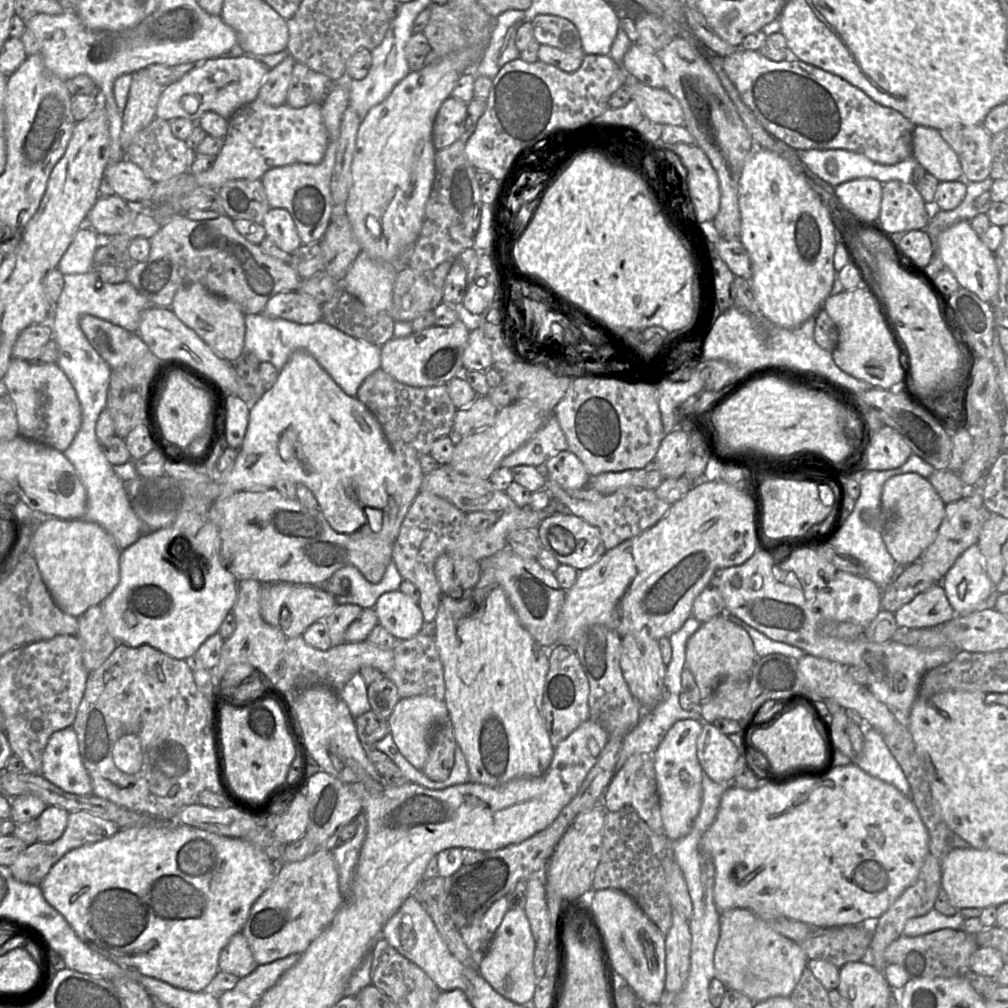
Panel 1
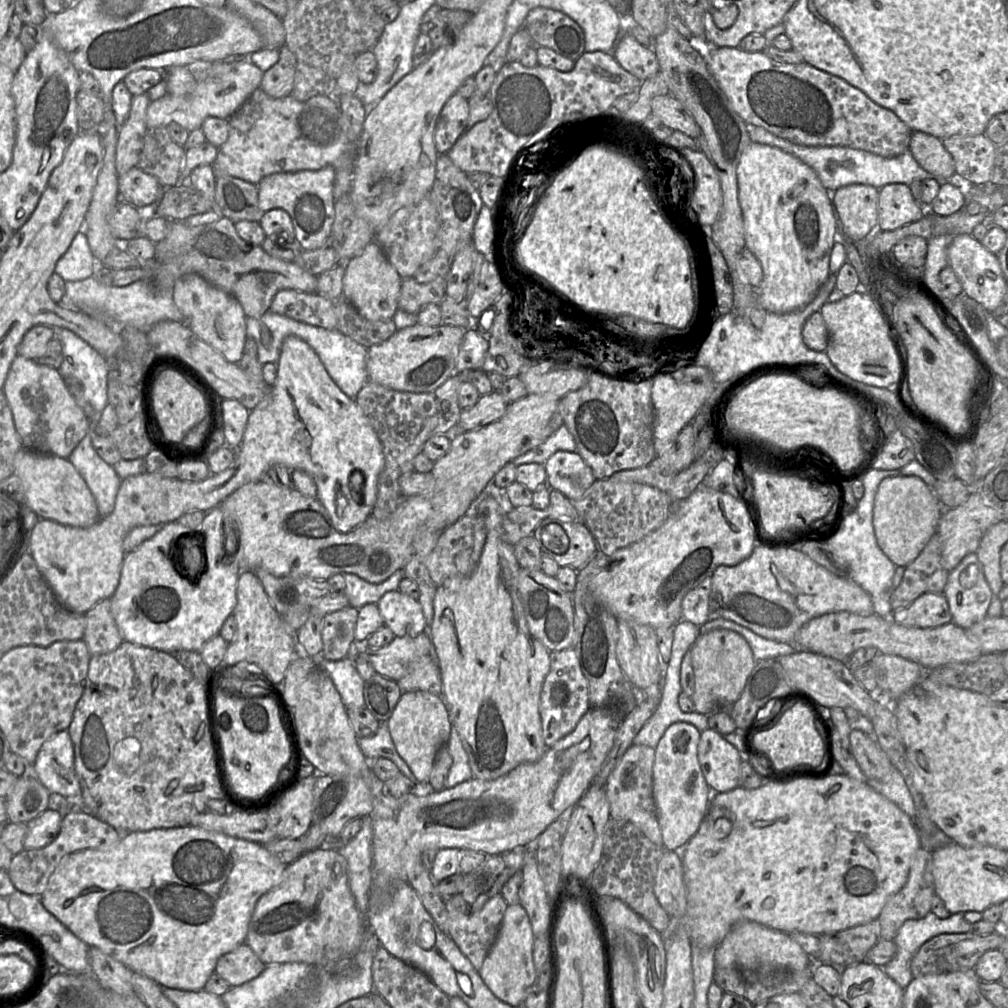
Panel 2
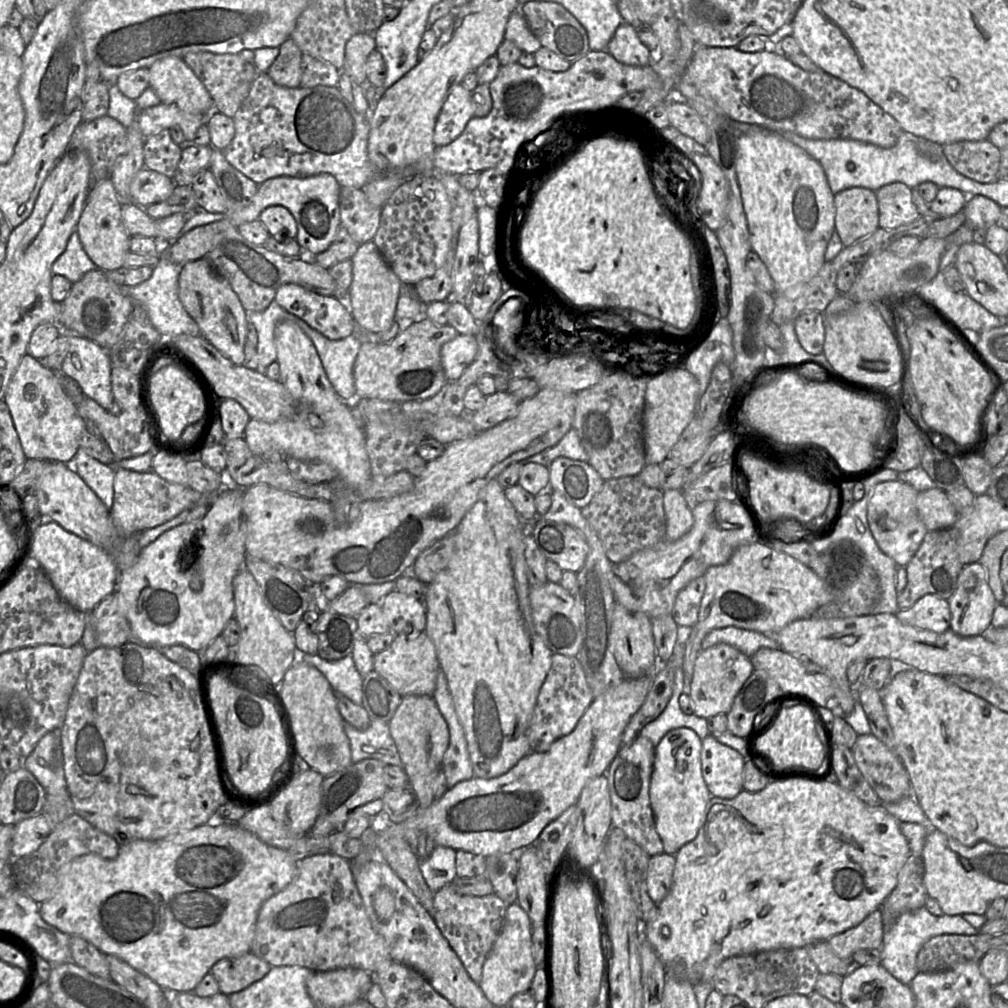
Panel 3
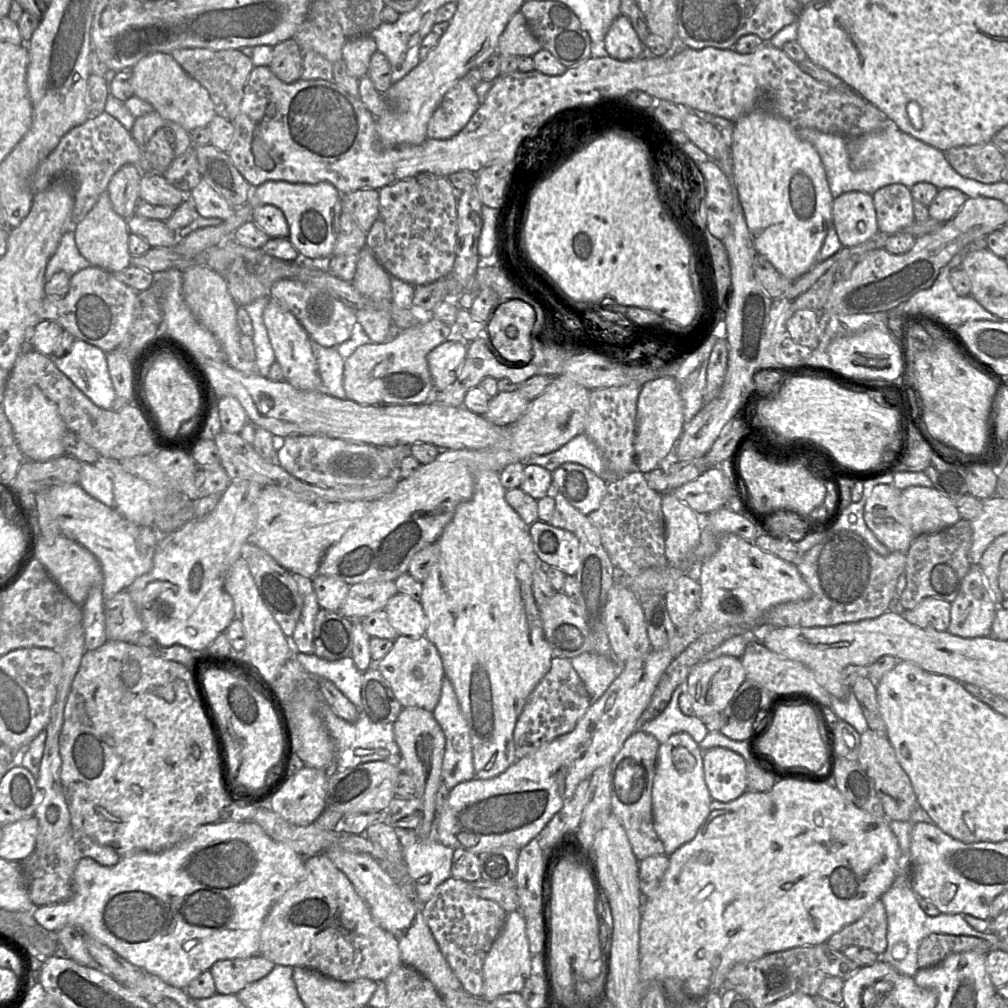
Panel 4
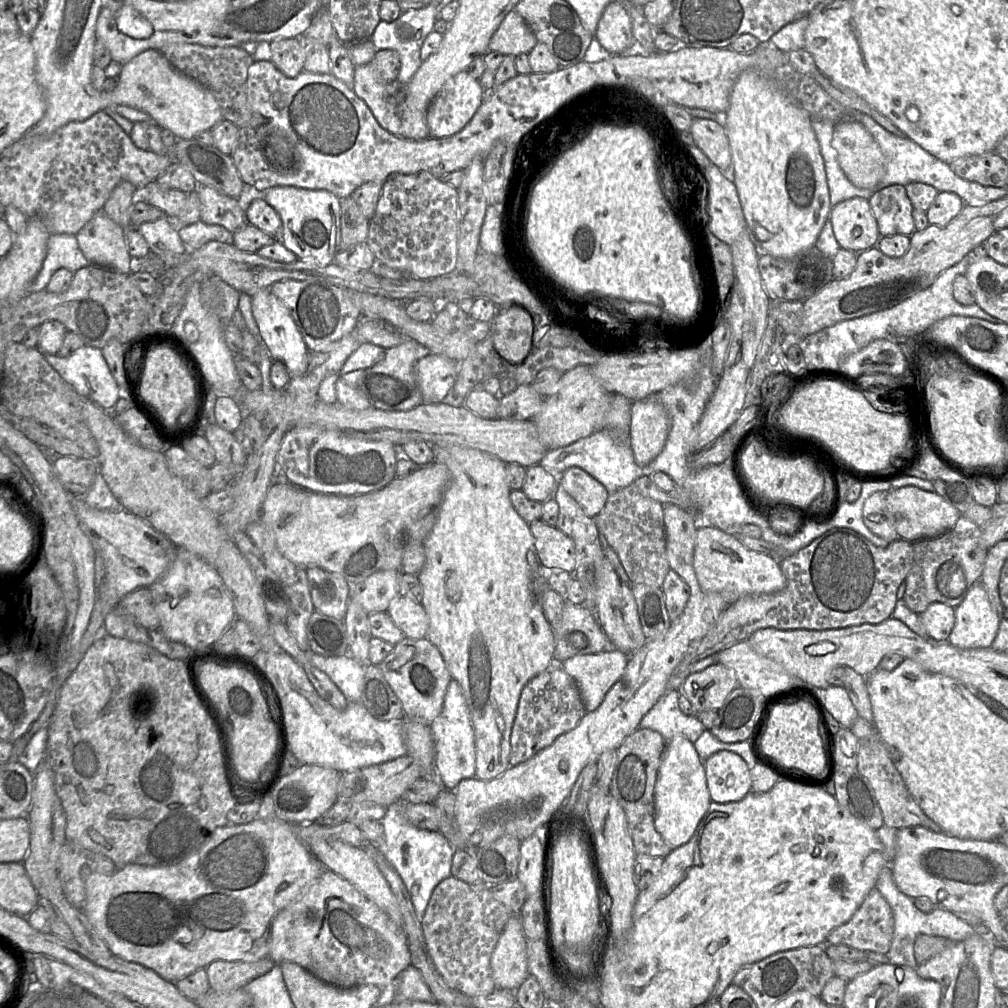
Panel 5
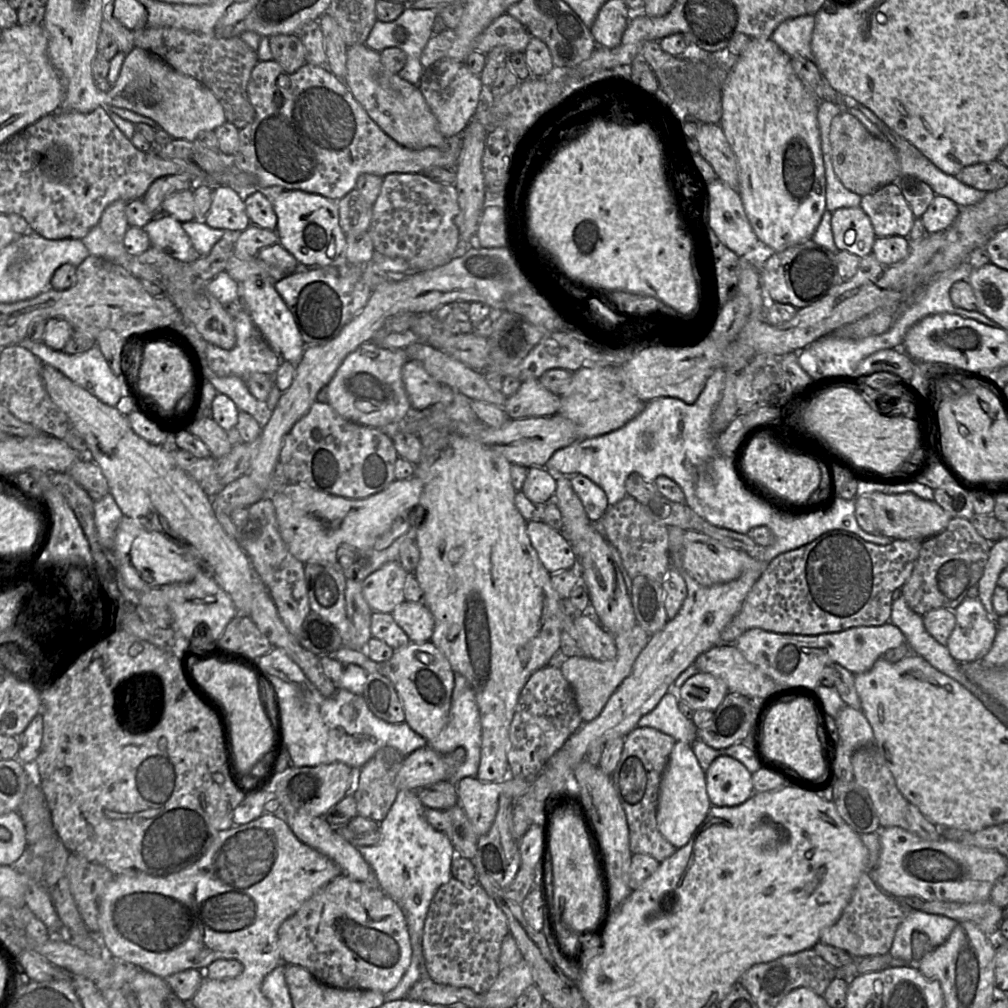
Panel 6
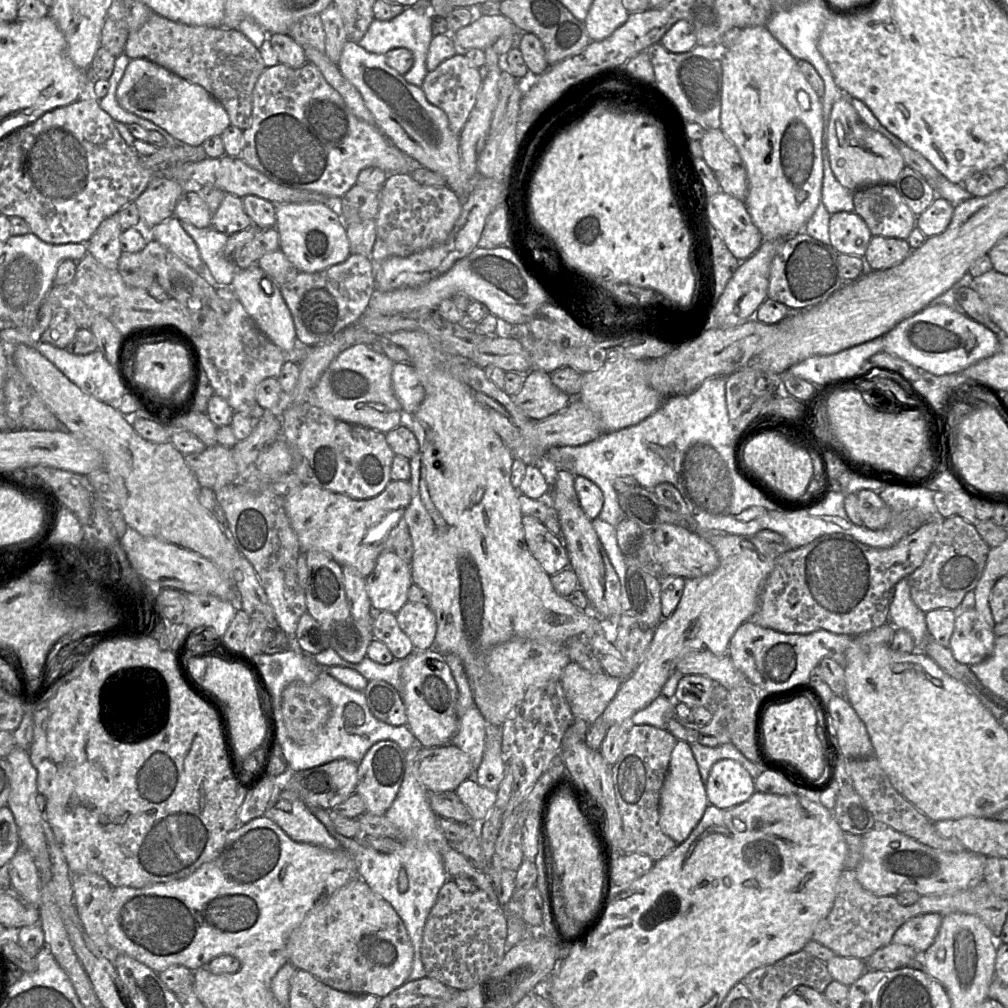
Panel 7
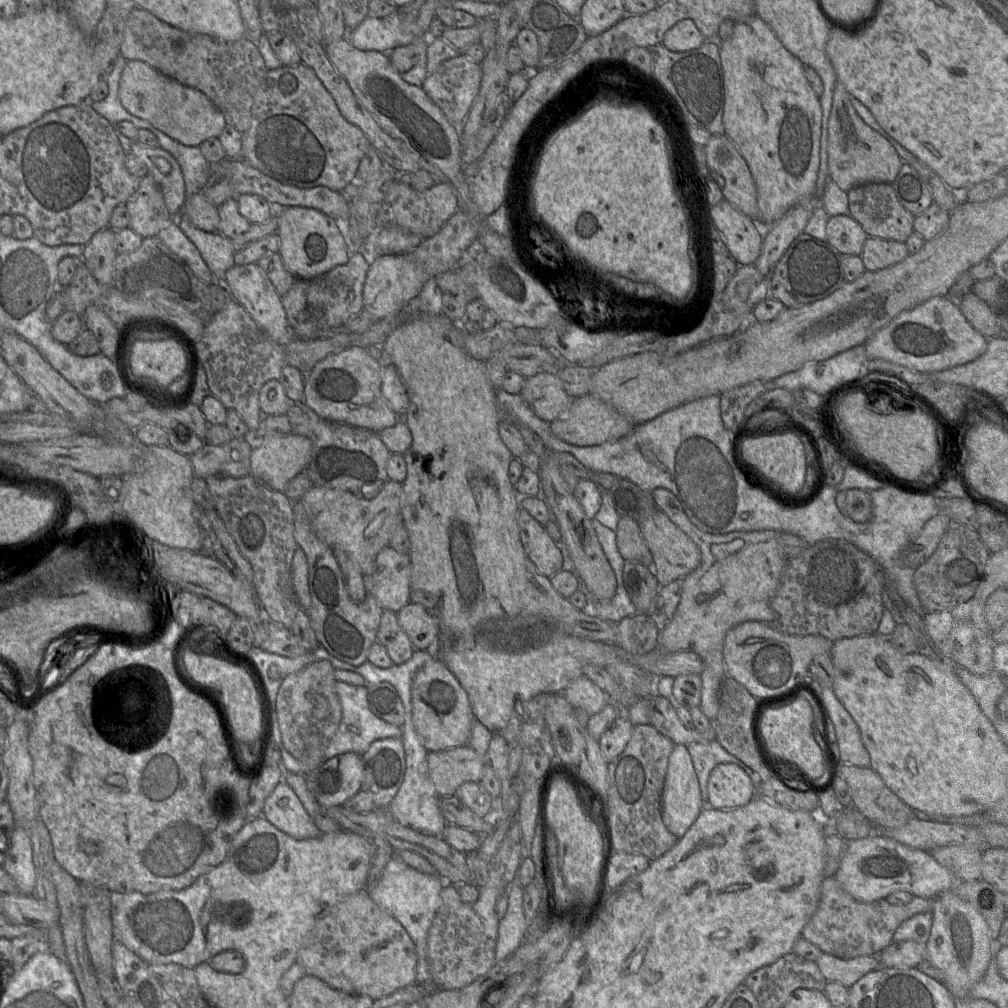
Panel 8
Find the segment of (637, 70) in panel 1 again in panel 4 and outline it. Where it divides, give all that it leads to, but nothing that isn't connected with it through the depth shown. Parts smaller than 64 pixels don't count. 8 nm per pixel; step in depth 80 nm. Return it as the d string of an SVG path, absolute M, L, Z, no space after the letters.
M620 14L609 27L604 43L608 55L618 60L638 59L645 53L644 44L630 20L623 14Z

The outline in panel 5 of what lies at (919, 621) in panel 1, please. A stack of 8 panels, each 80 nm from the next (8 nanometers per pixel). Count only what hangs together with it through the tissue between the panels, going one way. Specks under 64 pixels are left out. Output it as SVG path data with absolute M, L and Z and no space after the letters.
M940 602L931 603L919 615L929 639L947 642L955 624L955 608Z

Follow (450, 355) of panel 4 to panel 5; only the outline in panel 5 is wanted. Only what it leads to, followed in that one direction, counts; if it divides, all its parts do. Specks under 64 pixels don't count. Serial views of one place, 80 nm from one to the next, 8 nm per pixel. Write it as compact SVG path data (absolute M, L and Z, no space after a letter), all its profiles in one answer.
M429 352L414 367L423 402L439 403L451 391L459 364L451 358Z

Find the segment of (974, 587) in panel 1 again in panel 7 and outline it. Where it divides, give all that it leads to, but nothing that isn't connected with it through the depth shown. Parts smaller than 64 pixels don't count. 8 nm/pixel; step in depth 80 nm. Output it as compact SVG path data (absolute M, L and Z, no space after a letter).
M970 609L957 614L949 648L959 663L974 666L992 654L995 638L990 626Z

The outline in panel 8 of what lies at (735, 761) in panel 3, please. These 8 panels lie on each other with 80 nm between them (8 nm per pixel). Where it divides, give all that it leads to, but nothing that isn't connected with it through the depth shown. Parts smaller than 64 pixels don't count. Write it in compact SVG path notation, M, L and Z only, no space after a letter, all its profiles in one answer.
M722 763L708 779L708 804L720 811L730 811L747 805L756 797L756 788L738 765Z

